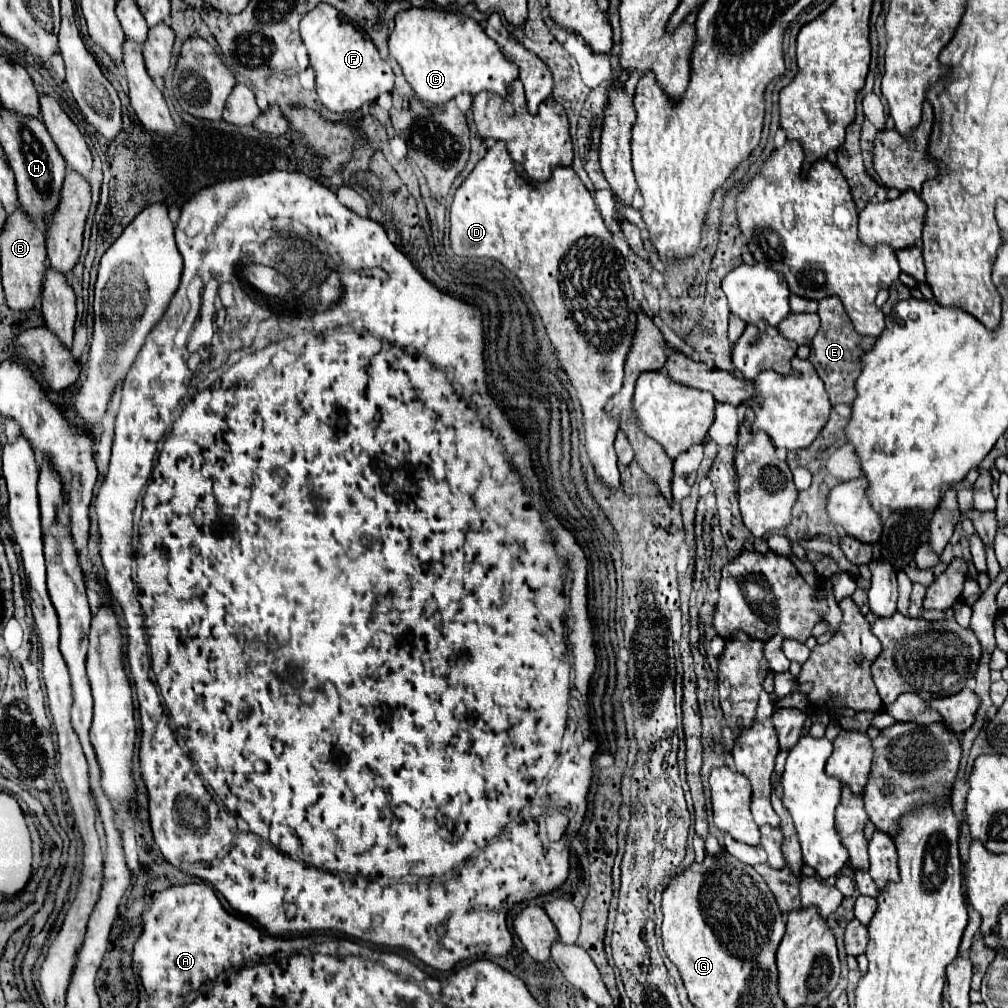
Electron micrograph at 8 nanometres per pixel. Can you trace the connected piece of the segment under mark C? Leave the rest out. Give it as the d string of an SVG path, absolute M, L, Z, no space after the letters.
M414 7L400 11L388 49L418 99L430 105L446 105L460 93L478 95L480 91L492 91L506 97L508 85L518 79L518 67L500 53L498 45L472 17L462 13Z

